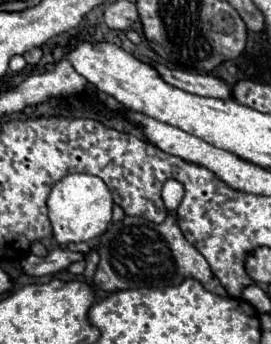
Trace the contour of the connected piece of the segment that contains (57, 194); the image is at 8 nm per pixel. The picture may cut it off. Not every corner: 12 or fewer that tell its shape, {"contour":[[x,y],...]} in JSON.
{"contour":[[88,173],[52,187],[60,245],[88,243],[112,221],[110,189]]}

